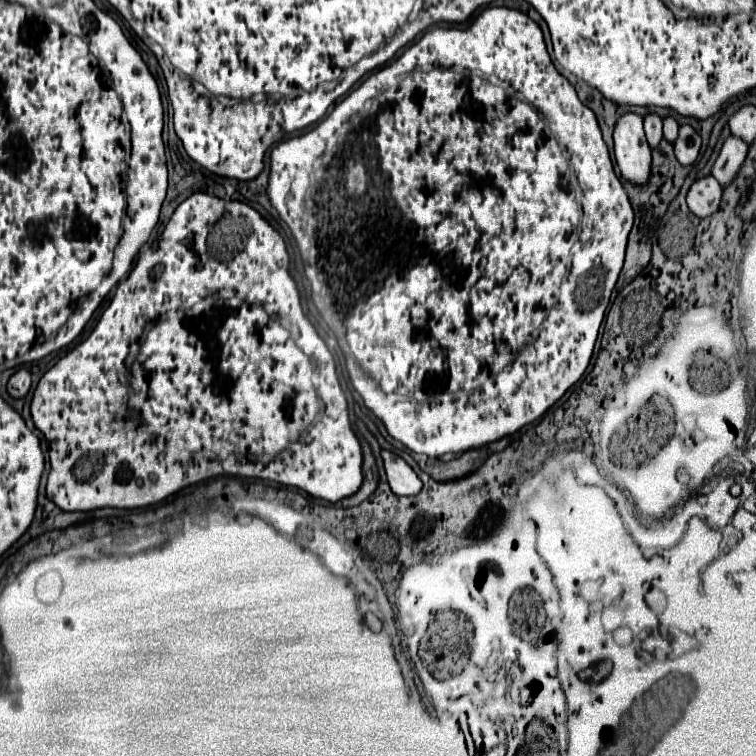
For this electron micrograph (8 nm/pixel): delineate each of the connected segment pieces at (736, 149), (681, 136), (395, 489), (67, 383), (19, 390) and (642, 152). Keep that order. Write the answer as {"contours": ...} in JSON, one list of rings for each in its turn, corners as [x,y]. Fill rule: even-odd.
{"contours":[[[[730,135],[724,141],[720,155],[718,155],[718,159],[714,161],[714,167],[712,167],[712,175],[718,179],[720,185],[728,185],[736,177],[738,169],[742,167],[744,159],[746,159],[746,153],[748,153],[748,145],[746,145],[744,139]]],[[[680,125],[678,137],[674,141],[676,159],[682,165],[692,165],[700,153],[700,135],[690,125]]],[[[380,451],[380,455],[382,455],[382,461],[384,461],[386,479],[388,479],[392,493],[414,495],[414,493],[420,491],[422,481],[418,479],[414,469],[404,459],[400,459],[398,455],[394,455],[390,451]]],[[[194,193],[184,203],[180,203],[178,209],[174,211],[172,219],[168,221],[164,233],[158,237],[158,241],[154,241],[148,249],[144,249],[138,255],[136,265],[130,271],[130,275],[118,283],[116,293],[114,293],[108,309],[102,313],[98,327],[94,327],[92,335],[86,341],[78,343],[74,349],[70,349],[40,379],[40,383],[34,391],[32,419],[34,419],[34,425],[48,439],[50,449],[50,475],[48,475],[48,485],[46,485],[48,499],[54,501],[62,511],[92,511],[92,509],[102,509],[102,507],[138,509],[138,507],[154,505],[186,485],[210,479],[214,475],[214,473],[210,473],[210,461],[224,461],[230,455],[244,455],[244,457],[252,457],[252,455],[278,457],[280,455],[280,461],[254,463],[256,465],[254,477],[270,479],[270,481],[276,481],[282,485],[304,489],[312,497],[318,497],[318,499],[324,499],[330,503],[354,495],[362,485],[362,451],[360,451],[356,435],[350,429],[346,413],[342,417],[338,417],[338,413],[334,413],[338,409],[346,409],[346,399],[344,399],[344,393],[342,393],[338,377],[336,377],[334,359],[332,359],[330,351],[326,349],[324,341],[318,337],[316,329],[310,325],[310,321],[302,313],[300,295],[294,293],[296,285],[294,285],[292,277],[288,275],[288,279],[286,279],[286,275],[288,275],[286,245],[284,245],[282,237],[276,233],[276,229],[270,223],[266,223],[254,209],[250,209],[248,205],[244,205],[240,201],[224,201],[224,199],[206,195],[206,193]],[[258,305],[262,305],[262,307],[268,305],[268,311],[262,311],[262,307],[258,307]],[[276,317],[286,319],[286,323],[290,323],[290,325],[296,325],[300,331],[300,337],[290,339],[288,331],[284,327],[280,327]]],[[[18,369],[12,377],[10,377],[10,381],[8,381],[8,393],[12,395],[12,397],[24,397],[26,393],[28,393],[28,389],[30,389],[30,385],[32,385],[32,375],[30,375],[30,371],[28,369]]],[[[624,113],[618,117],[614,127],[614,155],[624,179],[646,183],[652,157],[640,115]]]]}

